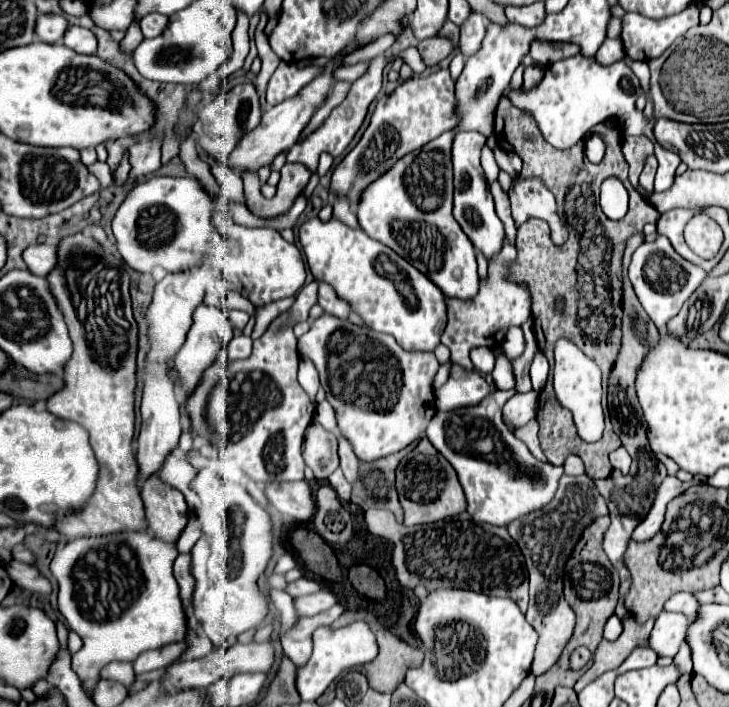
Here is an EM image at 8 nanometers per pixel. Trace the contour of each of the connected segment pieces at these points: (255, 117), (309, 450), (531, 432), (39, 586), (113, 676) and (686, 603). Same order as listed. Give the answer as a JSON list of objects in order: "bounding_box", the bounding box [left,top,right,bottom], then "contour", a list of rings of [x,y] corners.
[{"bounding_box":[192,84,262,164],"contour":[[[240,84],[240,86],[232,88],[228,94],[218,96],[214,102],[204,104],[198,110],[198,118],[192,126],[194,134],[198,136],[196,144],[204,154],[208,154],[210,158],[214,158],[220,164],[226,164],[228,156],[234,152],[234,148],[242,140],[242,136],[252,132],[260,124],[260,116],[262,116],[260,102],[258,102],[254,84]]]},{"bounding_box":[302,422,338,480],"contour":[[[312,422],[306,428],[302,456],[308,468],[312,468],[316,480],[326,480],[338,468],[338,442],[332,432]]]},{"bounding_box":[514,422,548,462],"contour":[[[528,422],[526,426],[514,430],[514,436],[528,446],[528,450],[532,452],[532,456],[534,456],[536,460],[548,462],[548,458],[544,456],[544,452],[540,450],[540,444],[538,444],[538,422]]]},{"bounding_box":[6,560,52,594],"contour":[[[10,560],[6,568],[8,568],[8,574],[12,574],[12,580],[16,586],[32,590],[32,592],[40,592],[40,594],[52,592],[50,580],[46,576],[42,576],[36,566],[30,566],[30,564],[24,564],[18,560]]]},{"bounding_box":[102,662,136,686],"contour":[[[112,662],[106,668],[102,668],[102,678],[122,682],[124,686],[132,686],[136,674],[132,670],[132,662]]]},{"bounding_box":[664,592,700,620],"contour":[[[680,592],[680,594],[674,594],[672,598],[668,598],[668,602],[664,604],[664,610],[672,610],[672,612],[682,612],[686,614],[690,620],[692,616],[696,616],[696,610],[700,608],[700,604],[696,602],[696,598],[688,592]]]}]

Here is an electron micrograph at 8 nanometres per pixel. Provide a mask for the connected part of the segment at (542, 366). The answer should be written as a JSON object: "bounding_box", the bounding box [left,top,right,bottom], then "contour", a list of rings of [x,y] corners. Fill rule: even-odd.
{"bounding_box":[530,354,548,392],"contour":[[[536,354],[536,360],[532,362],[532,368],[530,368],[530,380],[532,380],[532,388],[536,392],[540,392],[546,384],[546,378],[548,378],[548,362],[544,358],[544,354]]]}

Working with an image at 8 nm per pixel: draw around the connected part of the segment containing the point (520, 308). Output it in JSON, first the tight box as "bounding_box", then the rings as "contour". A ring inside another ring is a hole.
{"bounding_box":[440,238,530,370],"contour":[[[504,238],[502,250],[488,260],[488,274],[486,278],[480,278],[480,290],[476,298],[460,300],[460,298],[444,298],[446,300],[446,312],[448,312],[448,324],[440,336],[440,342],[450,348],[452,362],[460,364],[466,370],[472,370],[470,362],[470,350],[478,346],[486,348],[498,348],[504,340],[504,334],[510,326],[522,326],[530,316],[530,294],[524,290],[524,286],[516,286],[504,278],[506,264],[516,258],[516,248],[508,238]]]}

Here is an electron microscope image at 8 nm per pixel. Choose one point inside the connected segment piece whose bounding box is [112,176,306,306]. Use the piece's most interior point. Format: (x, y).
(167, 222)

